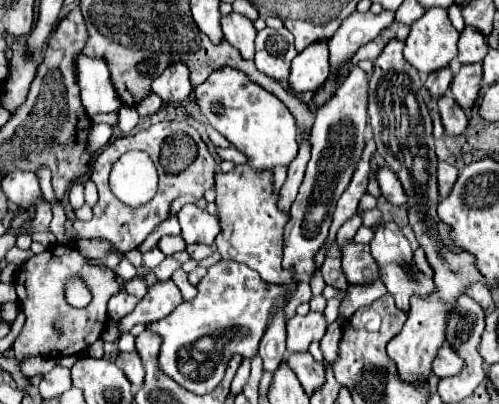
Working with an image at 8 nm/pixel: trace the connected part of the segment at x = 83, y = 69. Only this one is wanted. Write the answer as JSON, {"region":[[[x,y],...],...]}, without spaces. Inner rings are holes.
{"region":[[[79,54],[75,58],[75,78],[81,90],[81,102],[89,116],[99,112],[115,112],[123,106],[115,94],[105,60]]]}

